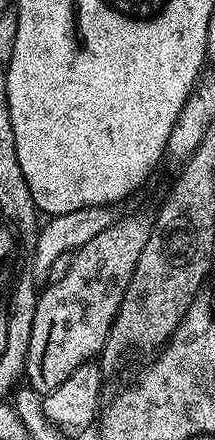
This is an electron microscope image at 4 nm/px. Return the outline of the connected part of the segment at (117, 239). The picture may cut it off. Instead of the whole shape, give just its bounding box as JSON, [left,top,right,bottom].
[24,214,152,393]

